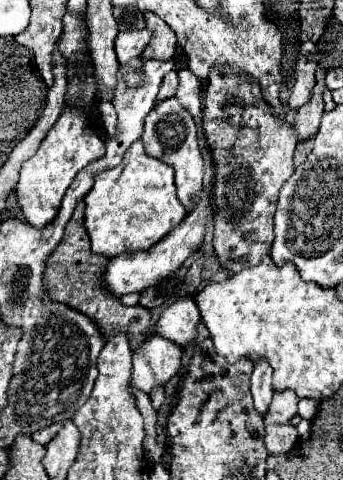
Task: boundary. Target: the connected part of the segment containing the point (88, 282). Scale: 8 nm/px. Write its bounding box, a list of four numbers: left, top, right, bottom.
[44,200,152,338]

